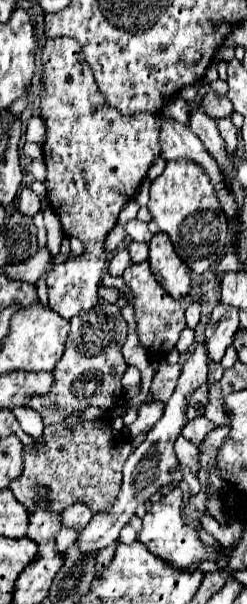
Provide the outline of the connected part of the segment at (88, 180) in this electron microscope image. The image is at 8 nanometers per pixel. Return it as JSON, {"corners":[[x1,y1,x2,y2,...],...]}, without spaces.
{"corners":[[46,39,42,73,46,77,46,85,40,93,40,115,46,123,46,195,62,223,64,235,84,243,84,255,70,255,67,262,57,264,54,271,48,273,48,305,60,317,72,319,98,303,96,291,106,263,106,235,116,225,120,209,130,201,130,193,136,193,150,165,160,155,160,121,150,113,124,117,116,107,108,105,74,39]]}

